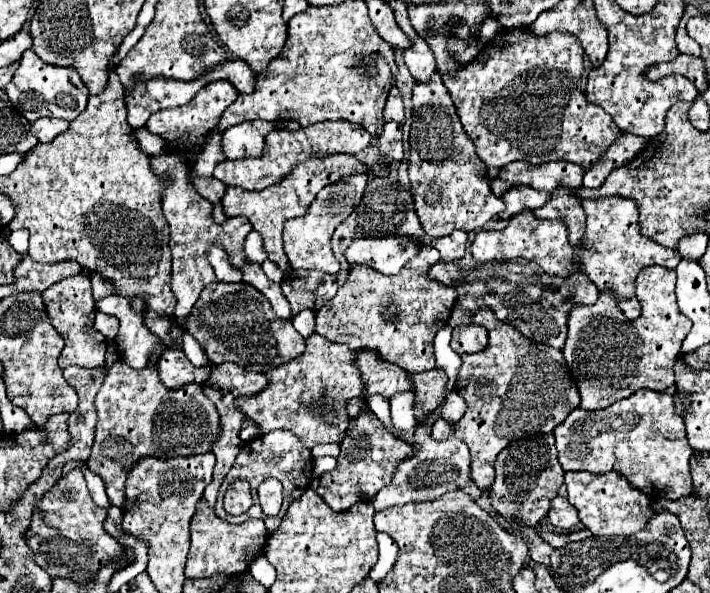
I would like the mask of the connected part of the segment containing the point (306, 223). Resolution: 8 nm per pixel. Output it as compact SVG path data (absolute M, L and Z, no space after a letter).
M350 176L342 178L342 182L334 182L318 192L314 202L310 204L304 216L292 218L284 224L284 252L292 270L320 270L328 274L336 274L340 270L340 262L334 258L330 248L330 236L336 226L360 204L368 176Z

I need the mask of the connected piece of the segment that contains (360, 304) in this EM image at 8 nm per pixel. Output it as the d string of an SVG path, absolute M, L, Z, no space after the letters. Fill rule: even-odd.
M422 246L420 254L412 262L408 262L402 268L402 272L396 276L384 276L378 270L372 270L372 268L360 266L360 264L352 266L348 280L338 288L336 296L316 312L316 332L326 336L330 342L340 342L340 344L350 346L350 350L368 346L368 348L380 352L380 356L384 360L390 360L390 362L402 366L410 374L434 368L436 364L434 364L432 340L434 340L436 332L442 326L446 326L450 312L452 312L452 304L456 300L454 288L428 278L430 266L436 264L438 260L440 260L440 254L432 246Z

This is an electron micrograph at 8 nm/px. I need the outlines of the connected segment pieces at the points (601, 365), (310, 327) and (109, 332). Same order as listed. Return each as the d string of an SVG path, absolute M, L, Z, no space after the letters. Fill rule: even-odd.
M646 266L636 276L636 298L642 306L642 314L636 320L628 320L624 312L618 308L616 294L612 290L600 290L596 304L576 304L568 312L568 338L562 348L564 360L572 370L572 376L576 380L578 392L580 392L580 408L584 410L600 410L616 400L628 398L640 388L648 390L666 390L674 386L674 364L680 356L680 346L686 334L690 332L692 322L680 312L676 304L674 294L674 282L676 272L668 270L664 266Z
M302 310L302 312L298 312L298 314L292 318L292 324L294 324L294 328L296 328L304 338L308 338L310 332L314 332L314 310Z
M96 308L96 318L94 318L94 328L106 336L106 340L114 340L118 334L118 318L112 314L104 314Z

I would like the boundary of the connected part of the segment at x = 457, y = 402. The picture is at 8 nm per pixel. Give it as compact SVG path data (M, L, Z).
M452 390L452 392L446 396L444 404L440 406L442 418L448 420L448 422L458 422L458 420L462 418L464 410L466 410L466 402L460 398L460 394L458 394L456 390Z

